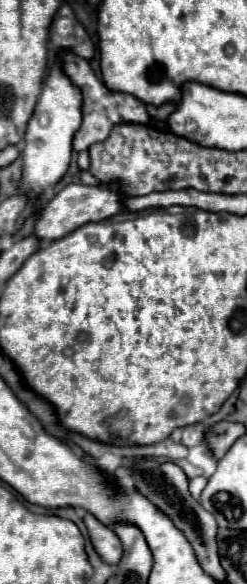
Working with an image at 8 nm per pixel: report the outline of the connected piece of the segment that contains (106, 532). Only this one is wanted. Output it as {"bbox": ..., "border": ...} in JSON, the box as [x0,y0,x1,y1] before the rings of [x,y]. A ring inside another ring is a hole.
{"bbox":[84,513,122,565],"border":[[[86,513],[84,523],[88,527],[90,541],[92,541],[94,549],[98,549],[98,555],[102,557],[102,561],[106,561],[108,565],[118,565],[118,561],[122,557],[122,545],[120,545],[120,539],[116,537],[116,533],[110,527],[102,525],[90,513]]]}

